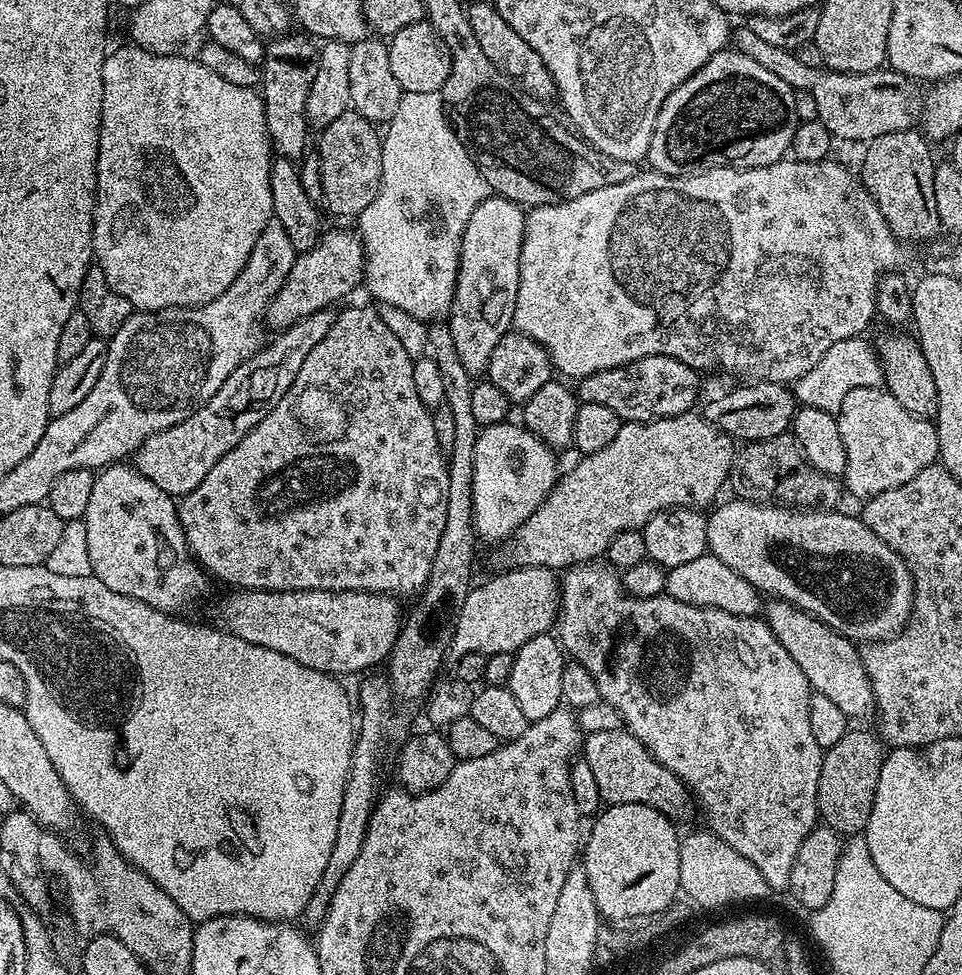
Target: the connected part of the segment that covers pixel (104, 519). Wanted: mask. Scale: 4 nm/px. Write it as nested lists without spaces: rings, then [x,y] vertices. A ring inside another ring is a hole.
[[[117,462],[108,465],[107,468],[101,468],[95,473],[95,478],[94,491],[90,494],[90,502],[86,505],[86,514],[83,518],[84,525],[86,526],[86,550],[90,550],[92,575],[98,578],[98,582],[110,586],[110,590],[114,590],[114,594],[126,594],[126,598],[134,598],[135,600],[146,602],[146,606],[156,608],[159,612],[180,614],[183,613],[183,608],[194,607],[207,594],[210,577],[201,568],[200,562],[193,558],[192,551],[188,549],[188,543],[180,525],[178,504],[174,497],[166,494],[166,490],[158,490],[158,486],[154,486],[154,482],[150,482],[150,478],[143,476],[137,468],[128,462]]]

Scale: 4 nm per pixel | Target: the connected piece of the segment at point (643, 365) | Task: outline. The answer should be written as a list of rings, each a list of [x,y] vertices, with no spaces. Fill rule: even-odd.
[[[647,356],[638,358],[626,366],[614,366],[598,370],[589,376],[579,377],[574,391],[583,403],[607,406],[618,414],[621,422],[649,424],[651,420],[661,420],[693,411],[697,406],[696,395],[700,392],[697,369],[678,362],[669,356]]]

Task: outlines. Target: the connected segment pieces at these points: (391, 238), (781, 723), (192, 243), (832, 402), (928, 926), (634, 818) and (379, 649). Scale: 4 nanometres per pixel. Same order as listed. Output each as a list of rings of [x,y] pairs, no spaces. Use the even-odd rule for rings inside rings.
[[[439,92],[430,94],[410,94],[401,95],[398,102],[398,110],[394,110],[394,118],[388,121],[382,132],[382,182],[374,202],[366,206],[358,217],[358,231],[360,239],[364,242],[364,284],[372,291],[372,296],[376,300],[381,300],[384,304],[389,304],[392,308],[397,308],[400,312],[405,312],[408,316],[413,316],[416,320],[423,322],[436,322],[447,317],[452,308],[452,299],[455,294],[456,275],[459,273],[460,260],[460,240],[466,230],[467,220],[474,213],[478,205],[490,196],[490,189],[486,178],[474,166],[470,154],[462,146],[460,139],[456,137],[456,132],[452,125],[448,123],[448,114],[444,111],[444,100]]]
[[[589,562],[575,564],[563,573],[559,581],[560,603],[558,615],[554,625],[555,635],[558,637],[560,647],[575,663],[586,666],[590,674],[594,674],[594,682],[598,684],[600,699],[610,702],[614,710],[618,710],[623,727],[631,732],[634,738],[666,770],[670,770],[688,787],[694,797],[695,807],[704,815],[704,820],[711,832],[726,846],[731,846],[746,862],[754,862],[758,874],[765,885],[772,888],[787,889],[790,882],[790,870],[794,866],[794,858],[798,856],[798,849],[802,842],[817,827],[818,813],[816,811],[816,791],[818,778],[822,770],[825,749],[814,742],[814,733],[810,730],[810,714],[808,713],[808,698],[810,689],[806,682],[806,674],[790,654],[774,638],[763,619],[756,616],[735,616],[726,614],[726,610],[717,608],[703,608],[690,606],[686,602],[678,602],[666,594],[658,596],[630,596],[620,587],[620,577],[607,563]]]
[[[127,46],[128,48],[113,47],[105,55],[104,65],[102,66],[102,122],[100,123],[100,141],[98,142],[98,170],[96,171],[96,209],[94,210],[94,226],[92,227],[92,251],[94,253],[95,263],[106,274],[106,282],[110,282],[110,290],[122,294],[126,302],[132,304],[133,309],[141,312],[157,312],[163,308],[193,308],[206,302],[214,302],[238,278],[242,266],[250,258],[250,250],[254,250],[254,242],[258,242],[258,234],[266,230],[266,226],[274,218],[272,215],[272,203],[270,202],[270,170],[274,159],[274,149],[272,139],[266,130],[266,114],[264,113],[264,97],[256,88],[247,88],[246,86],[234,86],[234,82],[226,82],[226,78],[221,78],[206,66],[200,64],[199,59],[192,58],[187,60],[184,54],[173,54],[171,56],[159,56],[153,52],[147,52],[145,48]]]
[[[851,336],[842,342],[834,342],[814,370],[806,370],[802,378],[798,378],[794,385],[794,395],[805,408],[826,410],[837,413],[842,406],[842,398],[850,394],[850,390],[859,388],[879,388],[884,382],[884,371],[880,365],[880,358],[871,343],[867,344],[860,336]]]
[[[857,834],[841,847],[840,861],[834,874],[834,894],[826,906],[815,909],[812,916],[813,941],[819,944],[935,944],[944,929],[941,909],[918,906],[910,902],[874,866],[863,835]]]
[[[614,804],[605,807],[591,824],[592,829],[589,832],[587,829],[586,839],[582,844],[582,867],[596,908],[605,921],[638,918],[642,914],[658,914],[677,903],[680,892],[678,854],[681,837],[676,836],[677,825],[673,821],[650,806]]]
[[[232,590],[220,604],[220,620],[223,631],[241,636],[254,646],[266,646],[266,650],[278,650],[294,662],[302,662],[310,670],[326,672],[330,676],[345,678],[351,672],[367,673],[375,664],[383,665],[392,653],[396,635],[402,623],[401,601],[395,596],[383,596],[377,592],[327,592],[326,590],[298,590],[297,592],[257,592]]]

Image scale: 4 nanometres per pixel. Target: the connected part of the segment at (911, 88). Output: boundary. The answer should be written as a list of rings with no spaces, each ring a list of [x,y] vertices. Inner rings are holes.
[[[740,26],[740,29],[733,31],[732,44],[738,52],[758,62],[758,66],[770,70],[770,74],[776,75],[777,78],[782,78],[786,86],[798,92],[814,94],[814,102],[818,102],[818,119],[837,141],[867,142],[874,138],[882,138],[882,134],[907,132],[917,123],[917,85],[909,77],[894,72],[887,66],[862,74],[833,72],[820,66],[811,68],[800,54],[787,52],[778,46],[770,46],[770,42],[759,39],[746,26]]]

